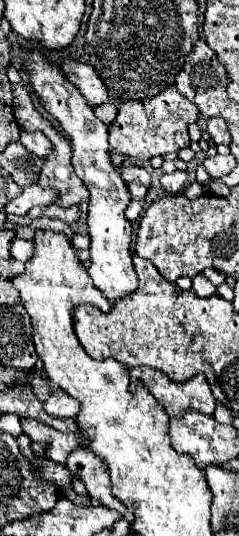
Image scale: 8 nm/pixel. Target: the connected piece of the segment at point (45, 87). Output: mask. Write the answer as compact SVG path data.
M22 51L22 65L24 71L30 75L30 85L34 95L38 97L40 105L62 125L70 145L72 145L72 167L76 171L76 175L82 179L82 183L88 187L90 191L90 199L88 199L88 235L92 239L90 245L90 277L94 279L94 285L106 295L106 299L110 303L114 303L116 299L124 297L124 295L132 295L132 291L138 285L138 277L134 273L134 265L132 265L132 225L130 221L124 217L124 209L130 203L130 193L128 193L128 185L126 181L120 177L120 169L112 163L110 159L110 143L108 143L108 127L94 115L92 107L86 103L84 95L66 79L64 71L60 65L48 61L40 51Z

